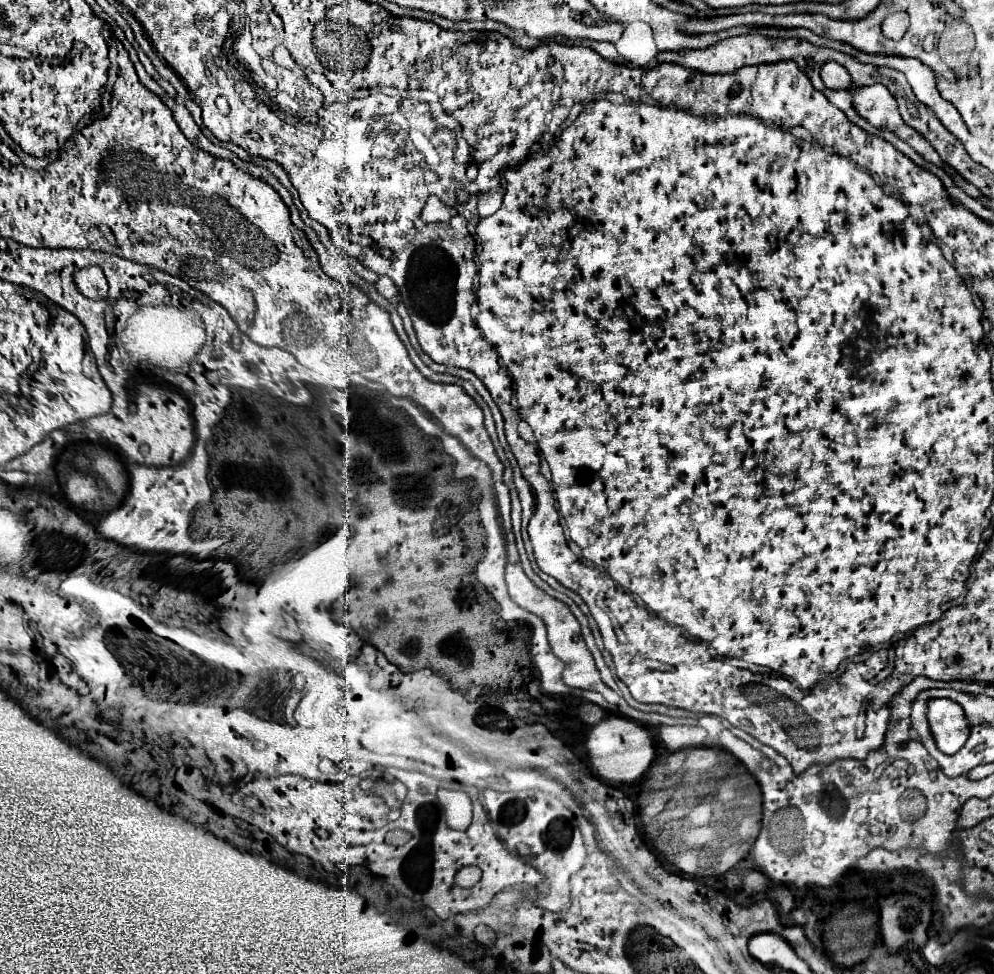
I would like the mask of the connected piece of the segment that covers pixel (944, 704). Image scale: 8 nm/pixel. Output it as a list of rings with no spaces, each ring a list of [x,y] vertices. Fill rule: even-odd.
[[[929,699],[927,701],[927,721],[937,747],[943,753],[953,753],[961,749],[969,735],[969,723],[961,705],[949,699]]]

